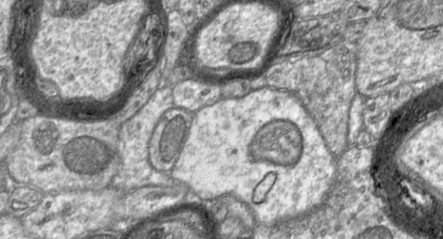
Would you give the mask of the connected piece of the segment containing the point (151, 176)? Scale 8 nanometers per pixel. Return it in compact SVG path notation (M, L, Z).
M163 83L148 102L129 120L121 124L118 136L120 168L110 186L122 192L130 192L144 186L173 186L176 182L169 173L156 170L149 161L149 141L162 115L174 107L172 87Z

